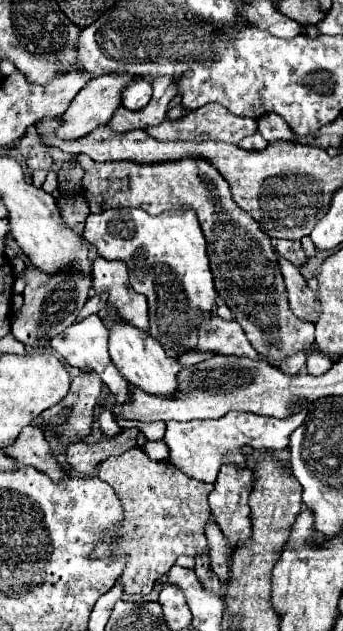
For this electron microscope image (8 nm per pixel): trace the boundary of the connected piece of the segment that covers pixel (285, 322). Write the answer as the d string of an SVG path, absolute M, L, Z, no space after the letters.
M81 154L74 156L73 161L79 163L85 173L81 187L83 199L87 199L91 213L101 213L115 207L135 207L147 211L149 215L161 215L165 211L173 211L175 207L189 207L197 213L199 225L207 239L207 255L219 297L227 303L257 353L277 363L297 351L307 353L309 347L315 345L313 325L291 315L287 289L271 237L261 231L251 215L235 205L229 185L219 171L207 167L205 159L139 165L127 161L99 163Z

